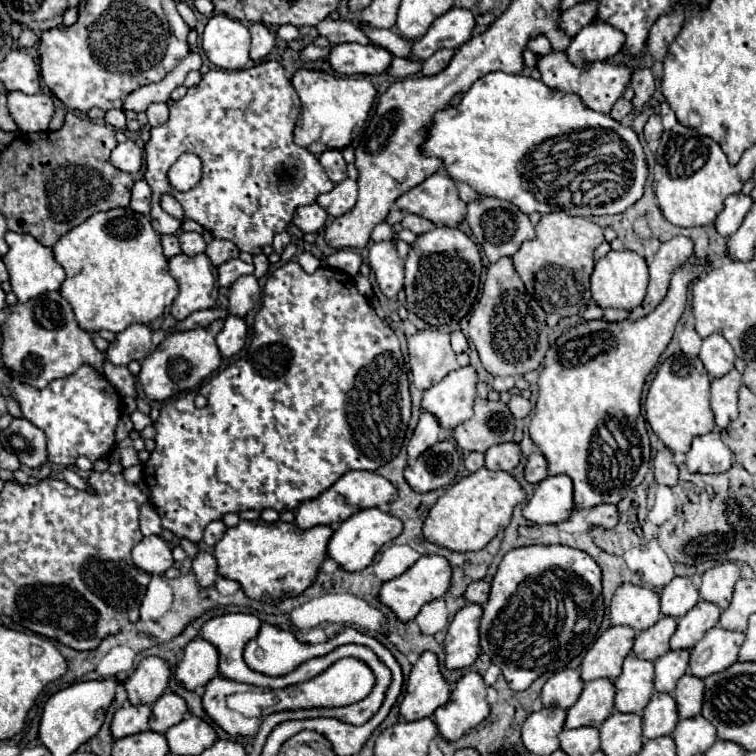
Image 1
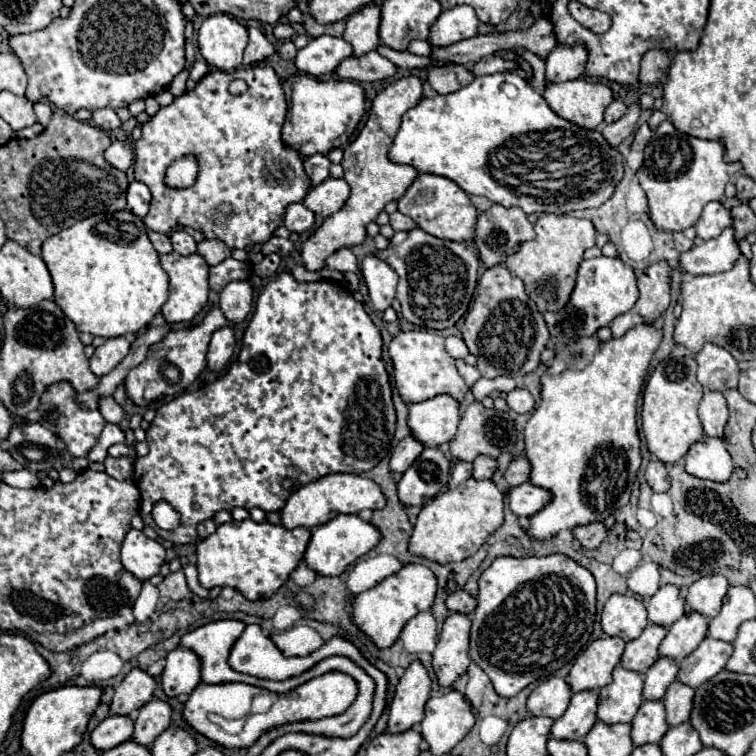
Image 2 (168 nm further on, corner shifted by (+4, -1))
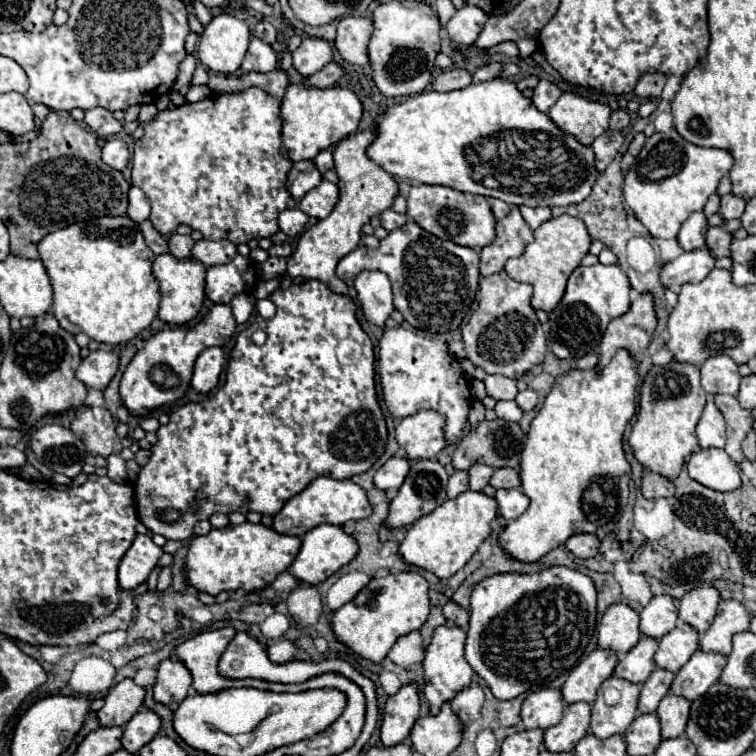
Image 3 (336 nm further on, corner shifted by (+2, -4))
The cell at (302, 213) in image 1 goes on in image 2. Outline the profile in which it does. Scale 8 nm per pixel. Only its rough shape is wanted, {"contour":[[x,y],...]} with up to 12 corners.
{"contour":[[301,203],[289,205],[285,227],[295,233],[309,231],[315,215]]}

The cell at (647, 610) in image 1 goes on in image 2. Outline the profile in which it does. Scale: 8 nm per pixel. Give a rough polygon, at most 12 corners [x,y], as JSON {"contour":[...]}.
{"contour":[[611,595],[601,613],[605,635],[637,639],[649,625],[645,603]]}

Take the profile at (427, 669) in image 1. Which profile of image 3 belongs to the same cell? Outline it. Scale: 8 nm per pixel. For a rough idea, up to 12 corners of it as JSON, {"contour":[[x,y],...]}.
{"contour":[[405,684],[387,698],[381,720],[385,748],[407,740],[419,718],[419,690]]}

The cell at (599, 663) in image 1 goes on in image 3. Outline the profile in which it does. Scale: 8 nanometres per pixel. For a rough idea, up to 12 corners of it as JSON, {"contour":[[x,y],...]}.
{"contour":[[593,650],[565,680],[567,704],[593,702],[617,654]]}

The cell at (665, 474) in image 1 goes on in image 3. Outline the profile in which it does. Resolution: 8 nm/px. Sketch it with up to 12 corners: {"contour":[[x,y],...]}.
{"contour":[[643,470],[641,494],[645,498],[669,498],[671,480]]}

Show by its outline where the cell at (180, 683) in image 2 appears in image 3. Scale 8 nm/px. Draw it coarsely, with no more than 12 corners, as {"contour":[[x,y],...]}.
{"contour":[[163,660],[153,686],[155,702],[179,704],[191,674],[179,660]]}

